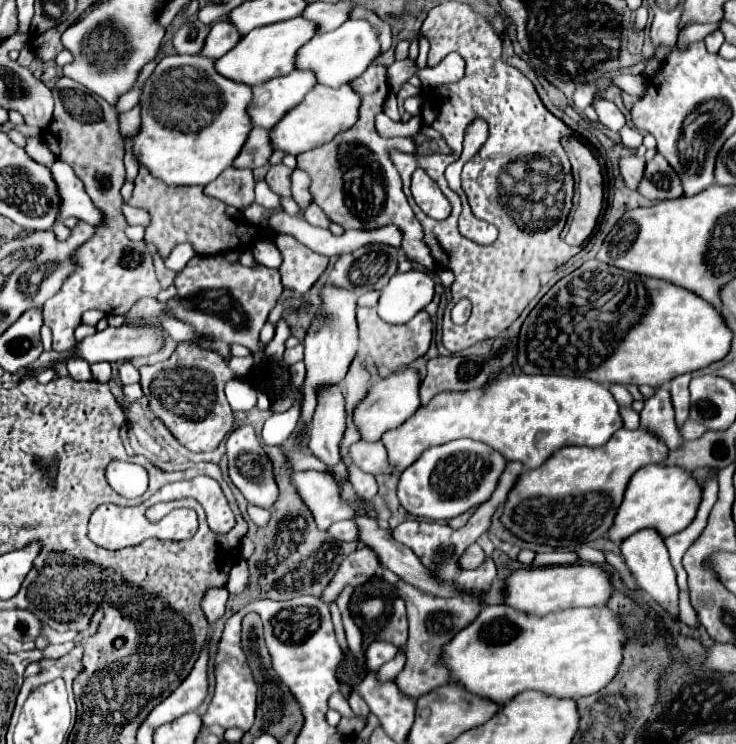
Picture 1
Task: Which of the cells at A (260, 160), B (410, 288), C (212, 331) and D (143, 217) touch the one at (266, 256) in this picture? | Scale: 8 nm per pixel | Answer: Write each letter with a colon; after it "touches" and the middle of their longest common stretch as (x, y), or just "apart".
A: apart
B: apart
C: touches (267, 266)
D: apart

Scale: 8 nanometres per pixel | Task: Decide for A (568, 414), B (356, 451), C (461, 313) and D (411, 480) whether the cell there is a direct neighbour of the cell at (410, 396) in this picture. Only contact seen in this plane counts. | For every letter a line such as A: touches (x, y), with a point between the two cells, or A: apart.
A: touches (400, 424)
B: touches (371, 440)
C: apart
D: apart

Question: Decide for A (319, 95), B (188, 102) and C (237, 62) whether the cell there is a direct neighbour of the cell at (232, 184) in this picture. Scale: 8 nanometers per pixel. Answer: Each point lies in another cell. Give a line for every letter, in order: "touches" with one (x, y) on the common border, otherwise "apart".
A: apart
B: touches (217, 177)
C: apart

